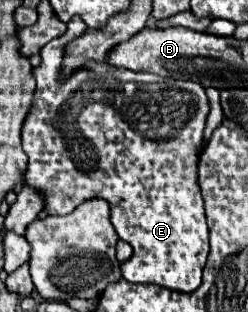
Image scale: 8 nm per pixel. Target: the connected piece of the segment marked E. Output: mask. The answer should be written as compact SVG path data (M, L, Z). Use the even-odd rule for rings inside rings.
M71 17L65 35L43 47L41 63L33 69L37 87L21 129L29 167L23 171L21 183L41 193L45 213L49 215L67 215L91 197L105 199L111 207L111 221L117 235L133 247L131 259L121 263L123 279L129 283L155 283L175 291L195 291L201 285L201 271L209 255L209 229L197 185L197 151L203 143L203 127L209 115L205 89L193 81L179 81L177 87L163 87L159 83L161 79L151 73L143 73L135 83L123 81L119 79L119 69L103 61L89 61L79 71L63 77L61 65L65 47L81 37L85 27L83 19ZM71 103L85 103L75 117L71 117Z

